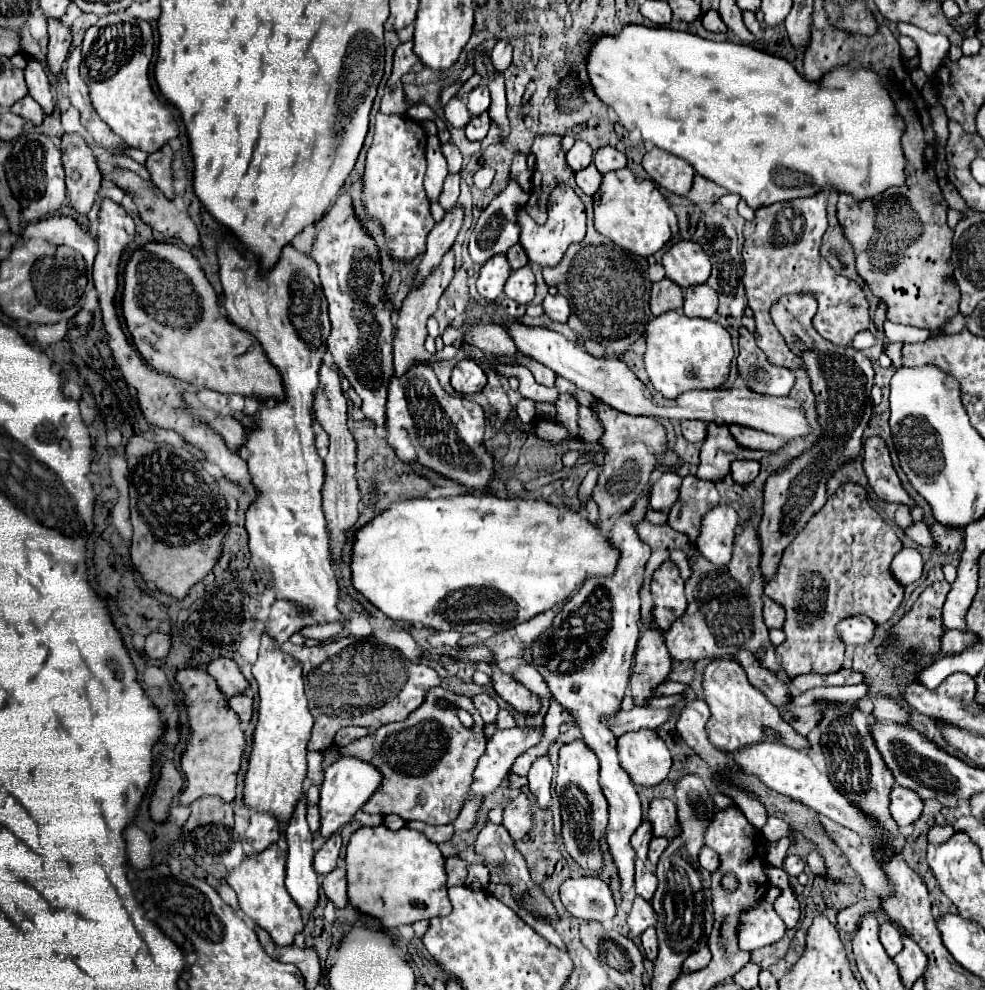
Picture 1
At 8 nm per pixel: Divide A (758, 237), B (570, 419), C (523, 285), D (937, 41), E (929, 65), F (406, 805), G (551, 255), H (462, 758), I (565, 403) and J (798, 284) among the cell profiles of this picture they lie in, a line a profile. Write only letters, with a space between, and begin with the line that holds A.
A J
B I
C
D E
F H
G

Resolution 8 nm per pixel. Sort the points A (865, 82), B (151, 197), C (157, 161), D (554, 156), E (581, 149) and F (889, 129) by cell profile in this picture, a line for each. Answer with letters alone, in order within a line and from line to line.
A F
B
C
D
E

